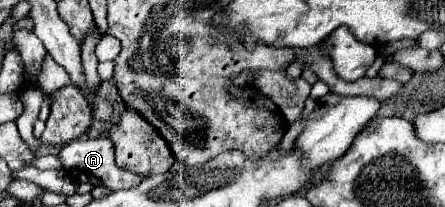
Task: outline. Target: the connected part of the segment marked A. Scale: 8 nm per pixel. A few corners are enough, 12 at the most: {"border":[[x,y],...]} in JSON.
{"border":[[106,136],[74,140],[58,152],[78,182],[110,190],[138,186],[140,176],[116,166]]}

